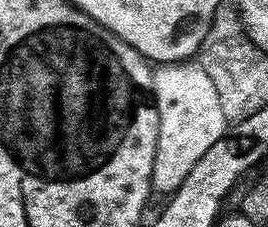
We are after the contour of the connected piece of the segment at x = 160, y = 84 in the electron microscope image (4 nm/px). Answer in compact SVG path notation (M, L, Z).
M192 60L183 64L157 65L152 71L152 96L158 112L152 188L157 195L167 196L186 180L186 172L190 172L194 163L224 135L230 120L222 112L222 103L218 101L218 91L210 76Z

